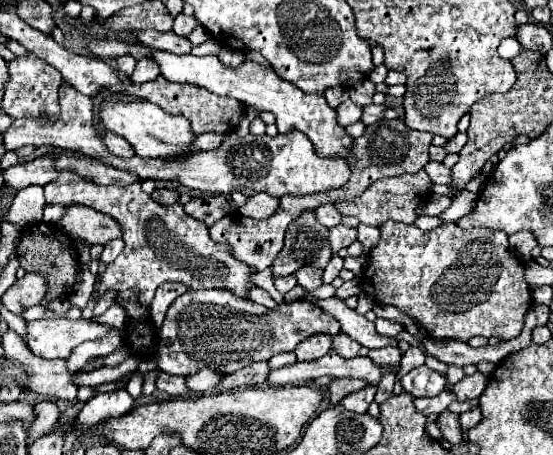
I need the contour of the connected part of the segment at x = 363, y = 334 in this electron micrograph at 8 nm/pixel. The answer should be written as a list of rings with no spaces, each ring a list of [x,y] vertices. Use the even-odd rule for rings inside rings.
[[[305,295],[303,299],[313,303],[313,305],[317,305],[317,307],[321,307],[331,317],[335,317],[341,323],[341,331],[347,333],[351,339],[359,341],[367,349],[379,349],[379,347],[387,347],[387,345],[397,345],[397,341],[393,337],[379,337],[375,333],[375,325],[371,321],[367,321],[363,315],[359,315],[355,309],[349,309],[343,299],[337,299],[337,297],[315,299],[311,295]]]

